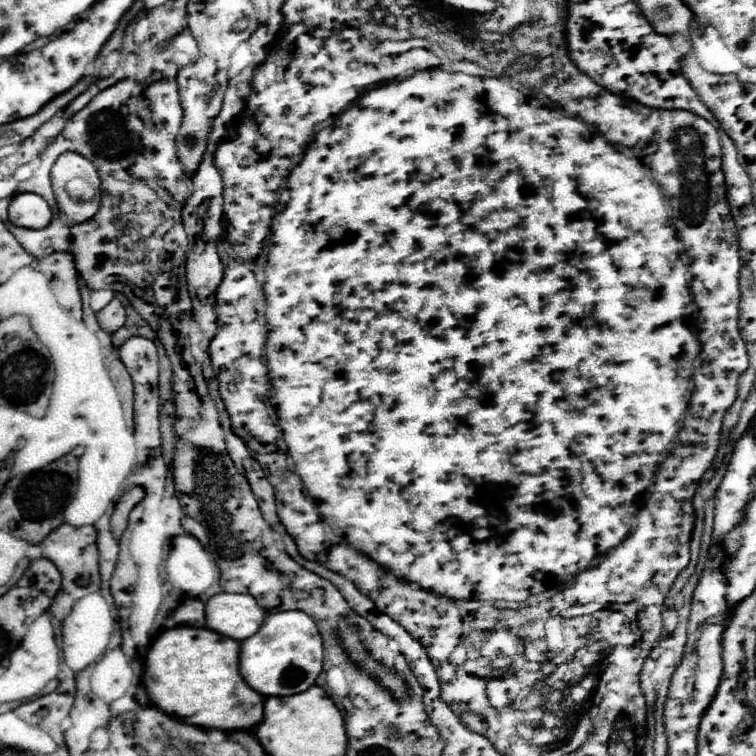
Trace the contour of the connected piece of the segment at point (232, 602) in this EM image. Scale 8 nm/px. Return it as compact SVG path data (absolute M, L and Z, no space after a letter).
M218 593L206 601L206 627L236 641L256 633L266 619L266 611L250 595Z

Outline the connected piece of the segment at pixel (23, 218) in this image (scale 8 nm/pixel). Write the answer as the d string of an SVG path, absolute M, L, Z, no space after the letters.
M16 193L10 201L8 219L10 219L12 225L18 225L18 227L44 229L52 219L52 211L40 195Z

